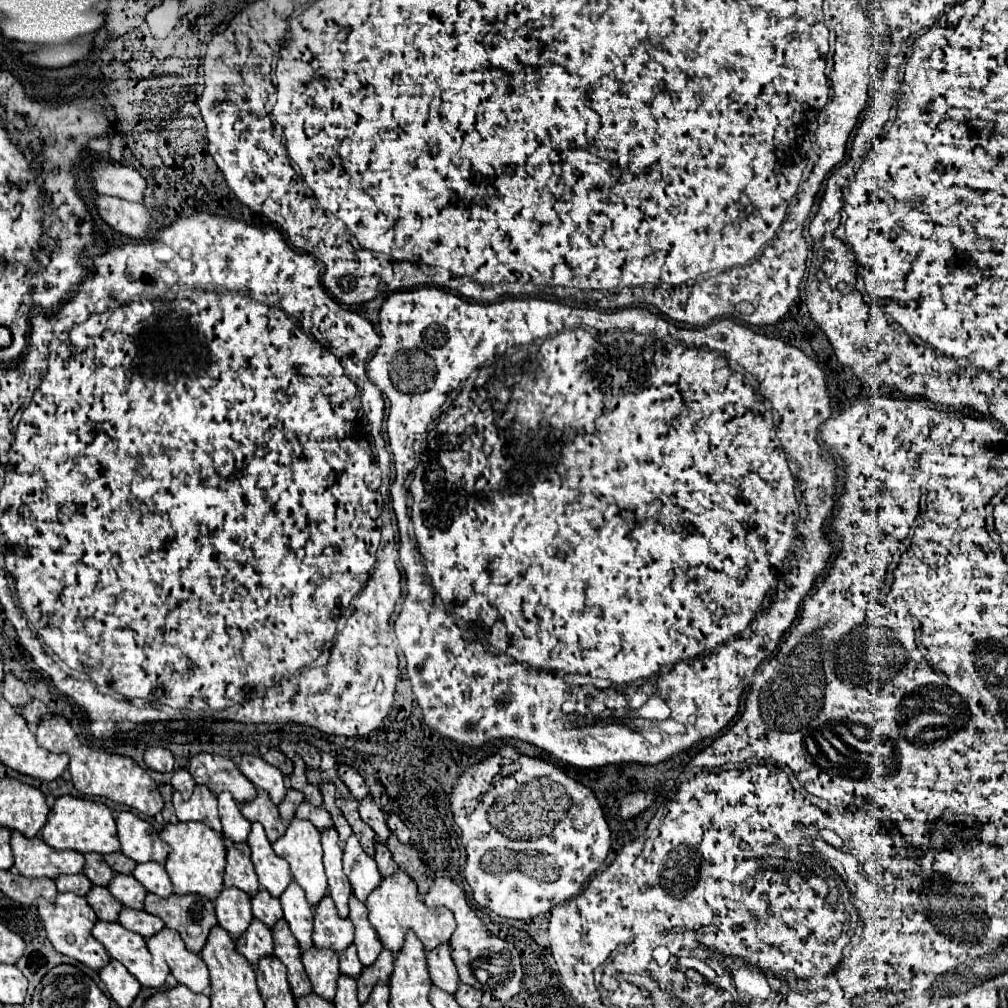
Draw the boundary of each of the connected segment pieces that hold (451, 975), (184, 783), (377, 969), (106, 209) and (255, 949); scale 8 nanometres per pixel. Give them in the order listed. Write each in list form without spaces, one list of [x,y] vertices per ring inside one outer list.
[[[439,946],[435,948],[433,952],[427,954],[427,964],[429,964],[429,974],[431,974],[431,982],[449,992],[449,994],[455,994],[457,992],[457,984],[459,984],[459,974],[457,974],[457,968],[453,964],[453,958],[451,958],[451,952],[449,952],[449,946]]]
[[[181,768],[181,770],[177,770],[177,772],[173,774],[173,778],[171,778],[171,786],[173,786],[173,790],[181,792],[181,796],[185,796],[185,800],[187,800],[187,798],[193,794],[195,780],[191,778],[191,774],[189,774],[185,768]]]
[[[383,950],[377,958],[377,962],[369,968],[363,970],[363,974],[357,978],[357,988],[359,988],[359,1002],[365,1004],[369,1000],[371,990],[377,984],[387,984],[389,976],[393,974],[393,956],[389,950]]]
[[[95,196],[97,214],[113,230],[123,232],[131,238],[145,238],[149,234],[149,212],[139,202],[125,202],[115,196]]]
[[[253,920],[251,926],[249,926],[249,930],[237,940],[235,948],[237,948],[237,952],[239,952],[241,956],[245,956],[253,966],[257,966],[261,958],[273,954],[271,930],[269,930],[263,922]]]

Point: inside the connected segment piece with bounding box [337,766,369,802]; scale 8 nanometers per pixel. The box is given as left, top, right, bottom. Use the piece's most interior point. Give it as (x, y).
(352, 778)

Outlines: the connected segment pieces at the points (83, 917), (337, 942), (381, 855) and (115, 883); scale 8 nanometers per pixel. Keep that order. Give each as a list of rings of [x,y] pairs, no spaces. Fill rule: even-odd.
[[[71,892],[67,894],[59,894],[57,896],[57,902],[51,904],[47,902],[45,898],[39,898],[37,900],[37,910],[39,910],[39,916],[43,918],[45,922],[45,930],[47,930],[47,938],[51,940],[53,948],[69,958],[75,958],[77,962],[85,964],[87,968],[99,972],[101,968],[105,968],[105,964],[111,962],[111,956],[105,952],[103,944],[97,942],[91,934],[91,928],[93,924],[97,922],[97,916],[93,912],[93,908],[87,904],[87,900],[83,896],[75,896]]]
[[[325,896],[315,908],[315,928],[313,928],[313,944],[315,948],[331,948],[335,952],[345,950],[353,944],[353,924],[345,918],[337,916],[335,904],[329,896]]]
[[[379,842],[375,844],[375,848],[377,848],[375,862],[377,862],[377,868],[379,868],[381,876],[383,876],[383,878],[385,878],[385,876],[391,876],[391,874],[393,874],[393,870],[397,870],[397,864],[393,862],[389,848],[387,848],[385,844],[379,844]]]
[[[115,874],[115,878],[109,884],[109,892],[123,906],[129,906],[133,910],[143,910],[143,900],[147,892],[145,888],[141,888],[141,884],[137,884],[137,880],[131,874]]]

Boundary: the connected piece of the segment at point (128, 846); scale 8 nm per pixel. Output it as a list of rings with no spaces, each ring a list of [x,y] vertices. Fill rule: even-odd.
[[[119,812],[117,832],[121,840],[121,852],[135,862],[159,862],[165,864],[169,846],[159,838],[157,830],[131,812]]]

